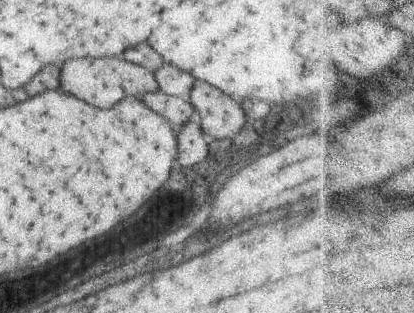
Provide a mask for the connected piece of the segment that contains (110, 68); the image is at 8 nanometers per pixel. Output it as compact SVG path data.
M72 59L70 63L64 63L60 71L60 87L78 99L100 107L100 109L110 109L124 97L138 97L142 99L144 93L158 91L158 83L150 71L146 71L140 65L128 63L124 59Z

